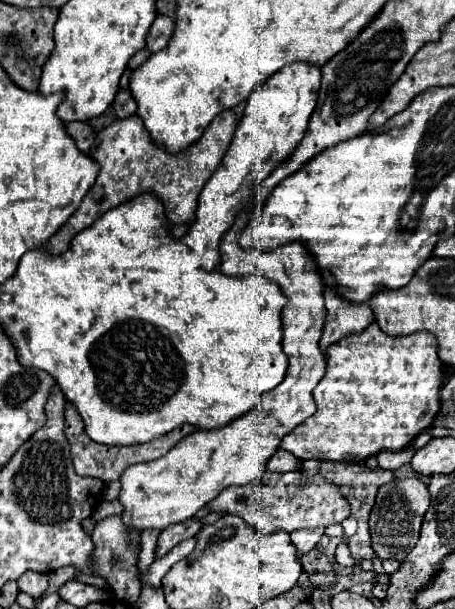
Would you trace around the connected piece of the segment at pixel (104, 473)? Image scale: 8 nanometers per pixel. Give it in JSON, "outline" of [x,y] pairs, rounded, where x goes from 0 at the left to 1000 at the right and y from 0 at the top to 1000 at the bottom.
{"outline":[[[143,662],[143,718],[152,724],[156,734],[156,750],[160,750],[160,767],[169,773],[169,780],[191,780],[191,783],[213,783],[222,790],[253,790],[266,783],[266,777],[292,764],[292,760],[314,760],[314,757],[336,757],[349,754],[354,747],[363,747],[393,721],[402,721],[407,714],[433,708],[429,698],[402,698],[402,701],[385,701],[380,708],[371,708],[371,714],[358,714],[332,727],[305,727],[305,731],[288,731],[288,734],[226,734],[222,727],[204,727],[187,708],[182,708],[182,691],[174,688],[174,678],[165,675],[160,662]]]}

